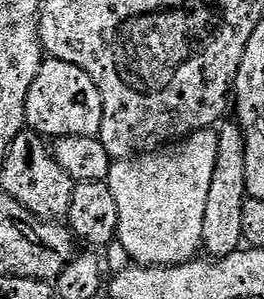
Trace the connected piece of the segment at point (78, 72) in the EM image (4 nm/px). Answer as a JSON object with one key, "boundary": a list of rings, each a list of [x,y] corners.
{"boundary":[[[47,58],[40,73],[36,73],[36,81],[32,81],[32,89],[28,89],[26,127],[55,141],[68,137],[98,136],[103,122],[100,89],[96,89],[92,77],[68,61]]]}

